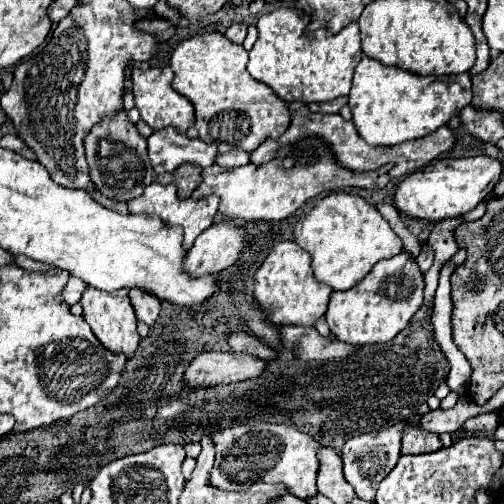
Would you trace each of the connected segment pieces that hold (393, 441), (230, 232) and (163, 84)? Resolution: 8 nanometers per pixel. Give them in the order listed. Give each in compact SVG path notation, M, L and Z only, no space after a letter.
M401 422L401 424L395 424L395 426L379 430L379 432L359 434L345 442L343 452L341 452L345 480L355 488L355 492L361 500L373 500L375 492L377 492L377 484L385 478L385 472L389 472L389 468L393 468L393 464L397 464L399 454L401 454L401 432L405 432L405 428L409 428L407 422Z
M231 222L213 224L209 230L201 232L195 244L187 250L183 270L189 276L199 278L229 268L239 258L241 248L245 246L243 240L243 232Z
M133 68L131 78L133 78L135 108L141 112L141 120L145 120L153 130L163 130L167 126L173 126L177 132L185 132L195 124L193 104L171 88L171 80L173 80L171 68L149 68L149 70Z

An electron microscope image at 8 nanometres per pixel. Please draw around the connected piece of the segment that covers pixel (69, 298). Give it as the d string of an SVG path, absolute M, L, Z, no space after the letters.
M69 276L69 282L65 284L65 288L63 288L63 292L61 292L61 296L63 296L63 300L71 306L71 304L77 304L79 300L81 300L81 294L83 294L83 290L85 290L85 282L83 280L77 280L75 276Z

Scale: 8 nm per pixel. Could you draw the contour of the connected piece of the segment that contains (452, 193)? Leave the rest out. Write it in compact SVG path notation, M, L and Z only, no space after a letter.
M465 156L465 158L441 158L435 164L421 168L421 172L409 174L395 192L395 208L411 218L419 220L445 220L457 218L473 210L493 190L501 176L503 164L489 156Z

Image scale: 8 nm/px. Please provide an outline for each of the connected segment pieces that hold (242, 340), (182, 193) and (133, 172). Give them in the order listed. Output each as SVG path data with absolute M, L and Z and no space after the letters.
M235 332L235 334L231 334L231 336L229 336L229 346L231 346L231 350L235 350L235 352L251 354L251 356L263 358L265 362L271 362L273 358L279 356L277 350L267 348L267 344L255 340L255 336L253 336L253 334L247 334L247 332Z
M185 164L181 168L177 168L177 172L171 174L161 174L157 176L159 184L175 184L177 186L177 196L179 200L185 200L191 196L191 192L197 188L197 184L201 182L201 168L195 168L191 164Z
M125 110L113 118L103 120L89 132L89 136L85 138L85 154L87 154L93 184L107 198L119 202L135 200L155 180L155 172L147 156L147 140L139 136L137 128L127 120Z

